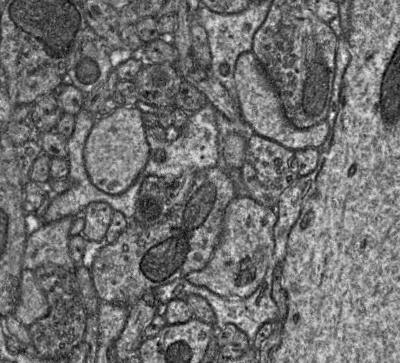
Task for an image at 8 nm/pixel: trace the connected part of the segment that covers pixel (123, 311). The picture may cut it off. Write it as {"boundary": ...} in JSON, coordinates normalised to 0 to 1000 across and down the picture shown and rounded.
{"boundary":[[[250,832],[245,851],[248,948],[285,950],[308,912],[323,848],[285,835]]]}

